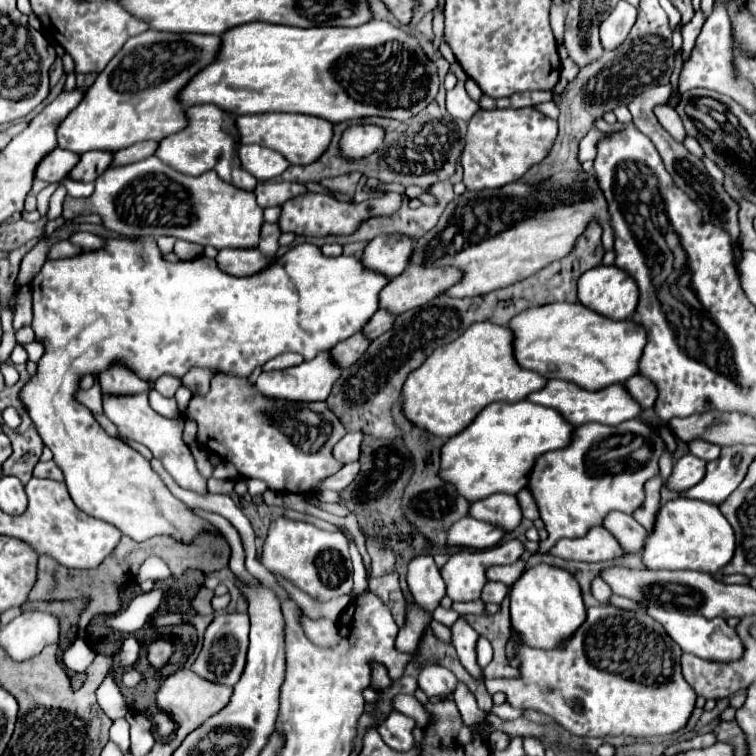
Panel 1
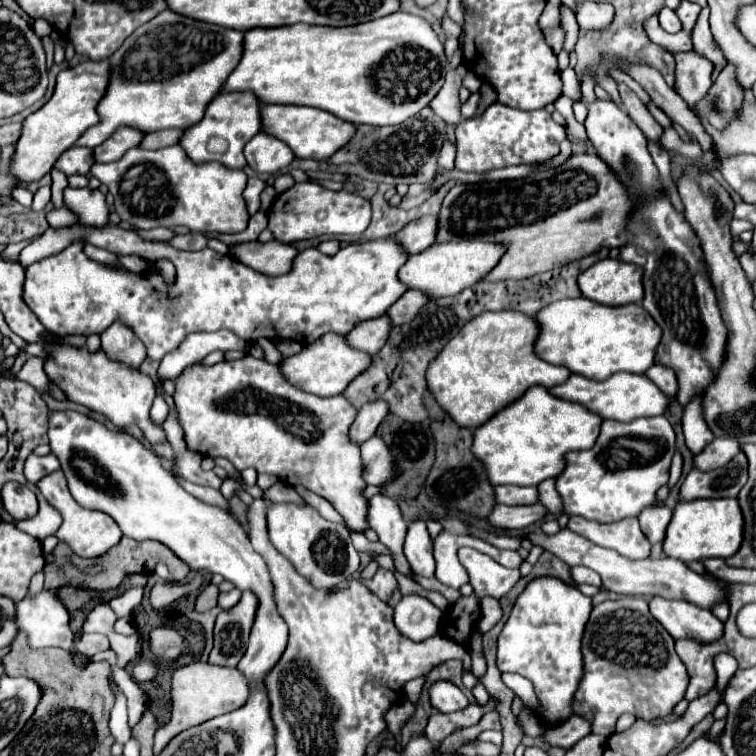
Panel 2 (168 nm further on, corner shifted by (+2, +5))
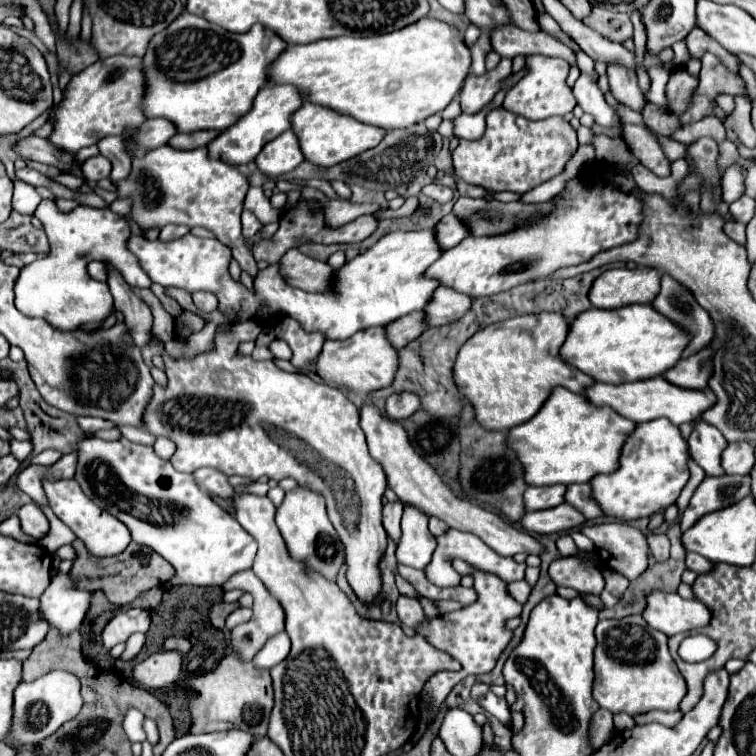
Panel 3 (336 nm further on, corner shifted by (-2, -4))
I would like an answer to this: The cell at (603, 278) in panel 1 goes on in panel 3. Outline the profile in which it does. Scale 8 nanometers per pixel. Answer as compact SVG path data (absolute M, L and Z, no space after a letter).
M608 269L590 287L588 299L600 309L618 309L624 305L646 305L656 297L660 287L660 271L640 269Z

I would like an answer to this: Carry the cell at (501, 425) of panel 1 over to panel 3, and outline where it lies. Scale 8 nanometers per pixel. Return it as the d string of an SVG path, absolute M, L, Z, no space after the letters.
M556 387L530 421L506 433L506 445L516 453L526 485L572 485L586 483L592 473L612 473L616 457L620 457L620 445L632 429L634 423L616 415L614 409L594 407L582 393Z

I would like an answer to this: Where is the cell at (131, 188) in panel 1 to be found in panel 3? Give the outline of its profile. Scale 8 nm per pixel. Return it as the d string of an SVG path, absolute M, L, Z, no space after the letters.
M168 145L152 149L142 159L132 159L132 171L128 179L116 181L118 199L130 199L130 219L140 229L162 229L164 225L204 227L216 235L216 239L228 245L232 257L242 271L252 277L258 274L257 262L247 249L240 225L240 213L248 193L248 179L222 161L208 161L206 147L192 151L176 151Z

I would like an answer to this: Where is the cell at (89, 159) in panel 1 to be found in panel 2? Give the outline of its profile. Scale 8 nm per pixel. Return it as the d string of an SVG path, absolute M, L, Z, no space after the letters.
M120 128L116 130L104 144L96 148L96 162L116 162L128 152L130 148L140 146L144 132L136 132L134 128Z

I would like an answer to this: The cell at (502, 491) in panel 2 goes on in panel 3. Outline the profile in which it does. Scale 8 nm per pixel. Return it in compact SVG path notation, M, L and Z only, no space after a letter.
M552 485L552 487L528 487L524 491L524 507L528 511L540 511L540 509L552 509L560 503L564 503L564 485Z

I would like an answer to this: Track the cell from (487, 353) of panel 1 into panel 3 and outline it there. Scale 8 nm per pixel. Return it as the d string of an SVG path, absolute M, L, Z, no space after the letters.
M556 313L518 315L480 329L468 339L454 363L454 383L464 399L474 407L474 419L486 431L508 431L534 417L548 399L552 387L566 387L582 393L594 383L558 357L558 349L568 335L568 319Z

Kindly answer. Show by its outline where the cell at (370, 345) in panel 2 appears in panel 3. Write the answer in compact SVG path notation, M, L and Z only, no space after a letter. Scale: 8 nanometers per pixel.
M416 311L416 313L408 313L400 317L398 321L392 321L390 325L386 325L386 337L394 349L402 349L412 339L416 339L424 329L426 329L424 315L422 311Z

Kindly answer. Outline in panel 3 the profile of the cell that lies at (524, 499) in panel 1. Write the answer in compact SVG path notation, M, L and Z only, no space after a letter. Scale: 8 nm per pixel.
M588 483L582 485L568 485L566 487L566 495L564 495L564 503L572 505L574 509L578 509L586 519L596 519L600 517L600 509L596 509L596 503L590 497L590 489Z

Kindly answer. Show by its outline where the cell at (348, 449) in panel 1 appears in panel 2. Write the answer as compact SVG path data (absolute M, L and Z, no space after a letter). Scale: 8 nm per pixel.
M374 400L372 404L364 404L364 408L358 410L358 416L352 424L352 430L350 430L352 440L356 444L362 444L364 440L368 440L376 432L378 424L384 420L386 414L388 414L388 404L384 404L384 400Z

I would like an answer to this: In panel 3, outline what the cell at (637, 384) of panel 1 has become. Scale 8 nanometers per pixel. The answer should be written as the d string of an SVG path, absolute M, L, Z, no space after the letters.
M706 347L698 355L690 359L680 359L672 369L668 369L662 377L682 389L706 389L708 379L712 373L712 361L710 361L710 349Z

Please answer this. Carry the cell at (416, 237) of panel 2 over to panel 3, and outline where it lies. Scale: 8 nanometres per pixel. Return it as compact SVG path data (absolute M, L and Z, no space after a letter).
M452 213L442 217L434 229L436 229L436 241L440 249L450 249L452 245L458 245L464 237L468 237L468 233L464 233L464 225L460 225L460 221L452 217Z

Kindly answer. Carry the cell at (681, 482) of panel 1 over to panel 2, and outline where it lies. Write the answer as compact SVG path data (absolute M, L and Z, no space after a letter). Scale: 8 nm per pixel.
M714 438L700 454L694 456L694 466L700 470L722 468L732 460L732 456L736 456L736 452L740 452L740 444L736 444L736 440Z

